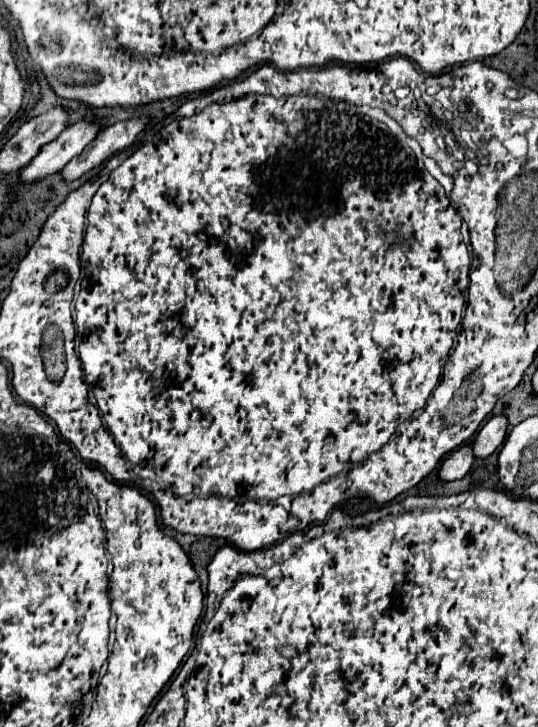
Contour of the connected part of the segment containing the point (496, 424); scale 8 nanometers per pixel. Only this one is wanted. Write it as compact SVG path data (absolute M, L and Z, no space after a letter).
M494 415L478 433L474 439L474 455L478 459L484 459L488 455L492 455L506 439L510 431L510 423L504 415Z

